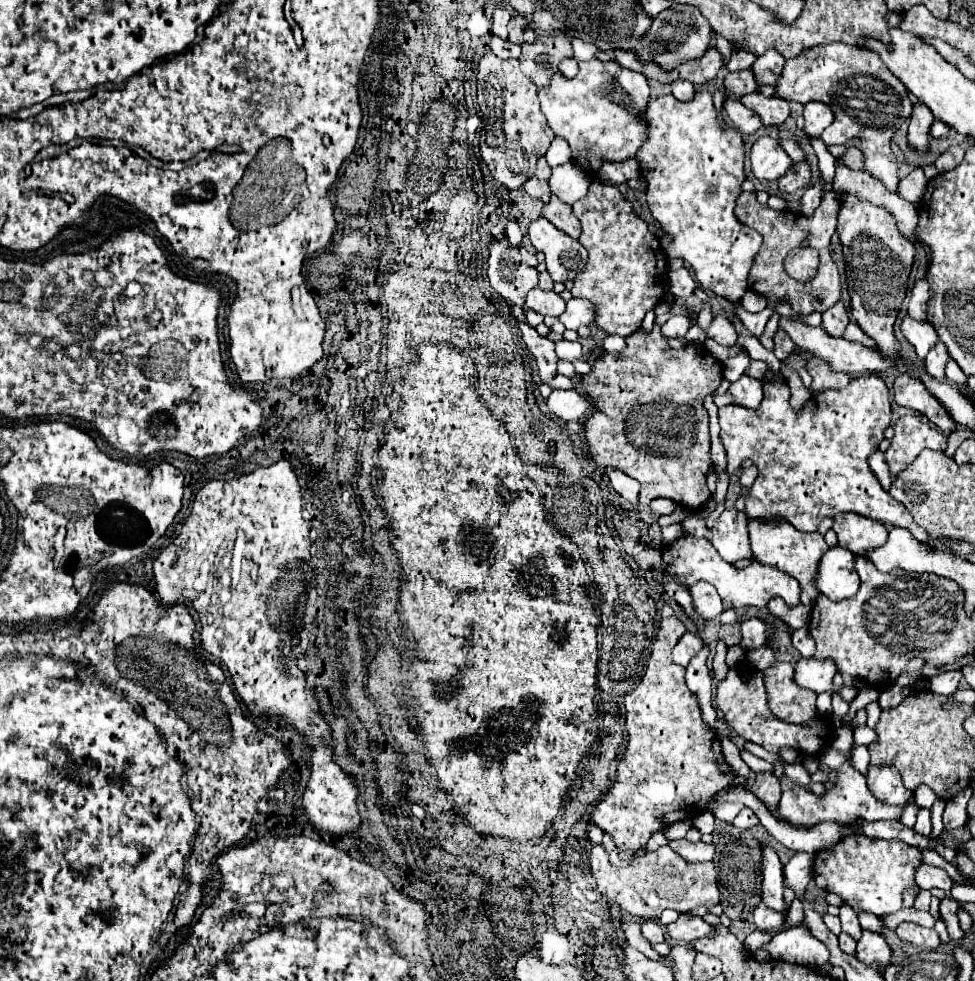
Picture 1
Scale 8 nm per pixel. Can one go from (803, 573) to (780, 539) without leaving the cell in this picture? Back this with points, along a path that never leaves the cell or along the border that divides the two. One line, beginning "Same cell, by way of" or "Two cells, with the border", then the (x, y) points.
Same cell, by way of (805, 571), (773, 548)

